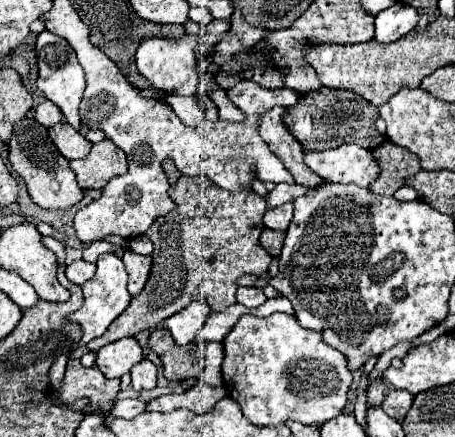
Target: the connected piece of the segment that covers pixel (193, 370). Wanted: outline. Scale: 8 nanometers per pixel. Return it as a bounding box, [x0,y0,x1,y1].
[148,328,204,382]

